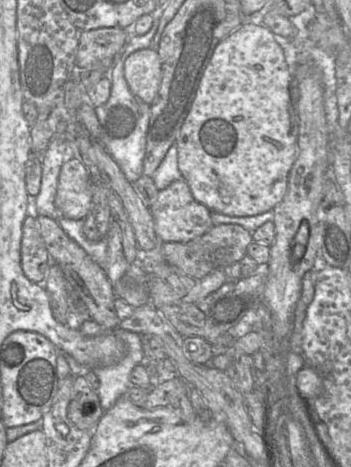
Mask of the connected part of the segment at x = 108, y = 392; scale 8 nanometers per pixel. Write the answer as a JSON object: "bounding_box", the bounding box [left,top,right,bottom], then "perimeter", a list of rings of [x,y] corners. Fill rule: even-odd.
{"bounding_box":[92,346,138,411],"perimeter":[[[125,346],[125,355],[118,363],[92,369],[99,380],[97,393],[103,411],[110,409],[120,398],[125,396],[131,385],[130,373],[136,365],[138,364],[129,355]]]}

